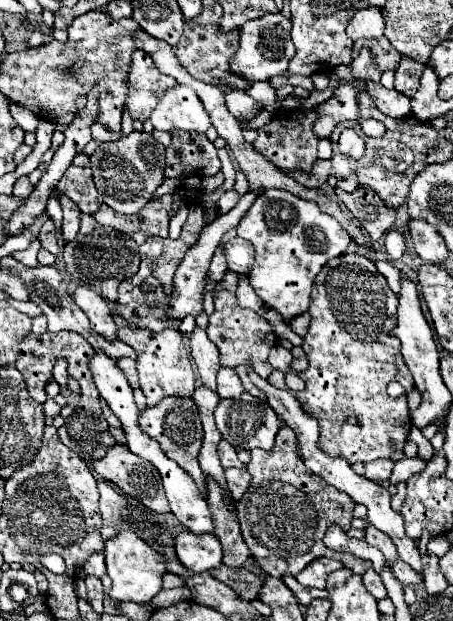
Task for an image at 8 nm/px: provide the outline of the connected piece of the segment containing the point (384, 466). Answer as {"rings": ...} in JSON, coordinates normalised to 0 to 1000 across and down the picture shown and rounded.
{"rings":[[[828,741],[828,744],[815,744],[806,747],[806,760],[810,760],[810,770],[815,773],[828,773],[828,779],[845,776],[859,770],[868,757],[868,747],[859,741]]]}

